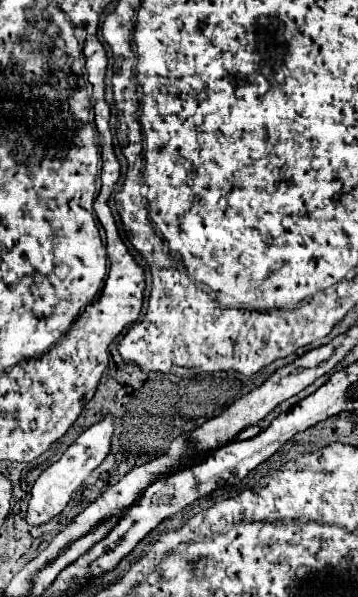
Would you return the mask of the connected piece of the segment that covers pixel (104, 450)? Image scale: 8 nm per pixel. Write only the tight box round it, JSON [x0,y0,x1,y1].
[28,414,114,524]

